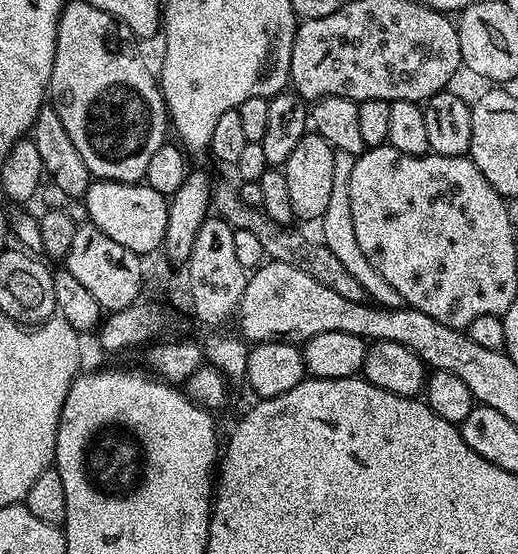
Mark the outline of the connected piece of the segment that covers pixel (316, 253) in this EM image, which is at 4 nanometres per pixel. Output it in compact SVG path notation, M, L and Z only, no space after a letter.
M217 180L214 182L211 191L211 209L214 216L229 223L232 229L252 233L261 242L264 254L270 260L289 263L289 267L297 267L300 271L305 271L305 275L317 279L317 283L329 287L329 291L337 291L337 295L341 295L345 299L362 302L368 300L368 295L361 287L361 283L357 283L357 279L353 279L353 275L349 275L349 270L338 261L337 255L333 255L333 251L329 251L329 247L323 245L322 240L310 241L309 238L302 237L295 227L273 223L273 219L269 219L269 215L264 213L262 208L245 205L242 192L238 188L234 189L229 182L218 182Z

